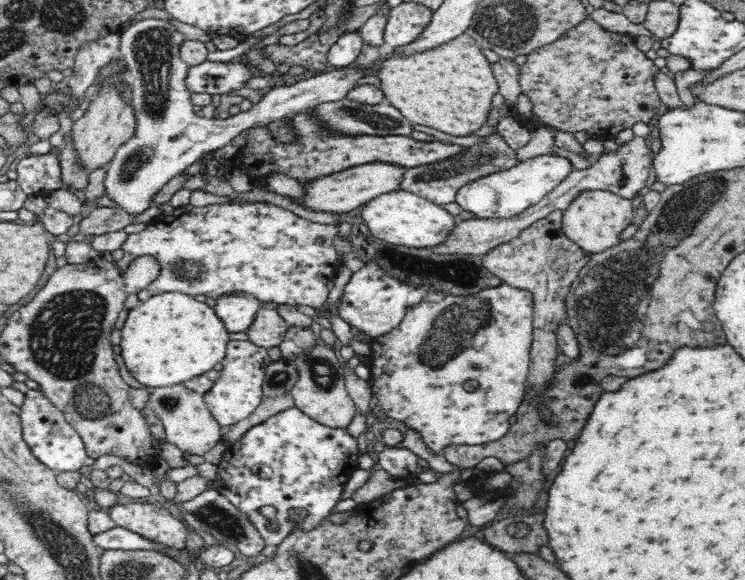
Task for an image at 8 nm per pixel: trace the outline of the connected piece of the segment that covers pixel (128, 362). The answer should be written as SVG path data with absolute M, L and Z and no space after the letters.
M168 292L152 295L145 301L138 301L128 313L128 317L122 327L120 339L120 356L124 366L141 386L149 390L160 386L174 386L183 384L199 374L212 370L214 364L222 362L228 340L228 331L220 318L216 317L215 310L204 302L198 302L192 296L179 292Z

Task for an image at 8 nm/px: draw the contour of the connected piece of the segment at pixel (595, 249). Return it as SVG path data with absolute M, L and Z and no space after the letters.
M582 190L570 202L562 214L561 232L566 238L588 254L598 254L618 246L618 234L628 226L635 223L633 214L633 200L620 198L616 194L604 190Z

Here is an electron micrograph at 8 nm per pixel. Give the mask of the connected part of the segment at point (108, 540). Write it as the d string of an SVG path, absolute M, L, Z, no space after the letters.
M118 526L112 528L112 530L100 532L100 534L93 534L91 540L101 551L112 549L158 549L158 545L146 541L138 533Z

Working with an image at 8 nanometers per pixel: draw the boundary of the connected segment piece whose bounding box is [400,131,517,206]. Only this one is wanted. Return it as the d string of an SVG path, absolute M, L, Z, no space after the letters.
M494 131L483 136L477 143L465 146L458 154L407 169L400 190L419 195L438 206L450 204L455 202L462 187L484 176L508 170L516 164L514 149L506 143L498 131Z

